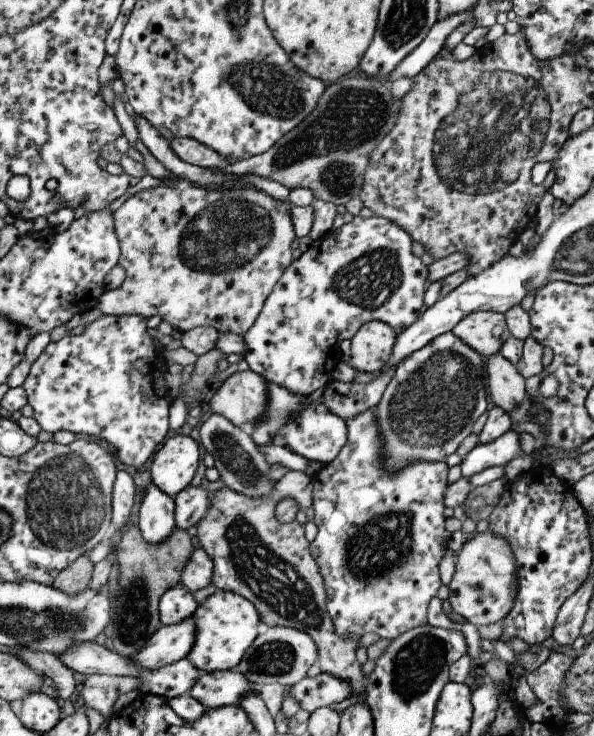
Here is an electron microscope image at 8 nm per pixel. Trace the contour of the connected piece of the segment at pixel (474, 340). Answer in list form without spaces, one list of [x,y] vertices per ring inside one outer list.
[[[493,311],[468,314],[451,332],[485,359],[500,352],[511,336],[505,314]]]

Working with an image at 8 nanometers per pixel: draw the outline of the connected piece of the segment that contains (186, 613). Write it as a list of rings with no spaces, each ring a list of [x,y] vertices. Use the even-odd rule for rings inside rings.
[[[182,584],[166,590],[159,601],[159,616],[163,625],[172,625],[192,617],[198,604]]]

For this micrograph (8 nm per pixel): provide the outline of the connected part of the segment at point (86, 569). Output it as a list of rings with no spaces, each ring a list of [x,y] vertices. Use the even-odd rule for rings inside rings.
[[[82,554],[56,576],[52,587],[66,592],[68,596],[76,596],[78,592],[89,588],[93,572],[94,563],[88,559],[88,554]]]

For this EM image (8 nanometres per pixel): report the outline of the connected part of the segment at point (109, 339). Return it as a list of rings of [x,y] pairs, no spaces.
[[[101,314],[94,322],[87,324],[86,330],[78,336],[71,336],[70,333],[59,342],[50,342],[50,345],[42,350],[30,368],[30,373],[26,376],[23,388],[27,395],[28,404],[34,409],[34,419],[38,422],[42,431],[53,434],[58,431],[70,431],[76,434],[86,434],[96,436],[106,441],[108,445],[116,448],[118,459],[130,466],[130,468],[144,468],[146,462],[154,457],[156,452],[161,448],[164,438],[168,434],[169,428],[169,408],[173,400],[170,390],[166,388],[166,374],[168,372],[168,362],[163,356],[163,351],[157,350],[154,344],[154,338],[148,334],[148,318],[136,316],[136,314],[120,314],[120,316]]]

